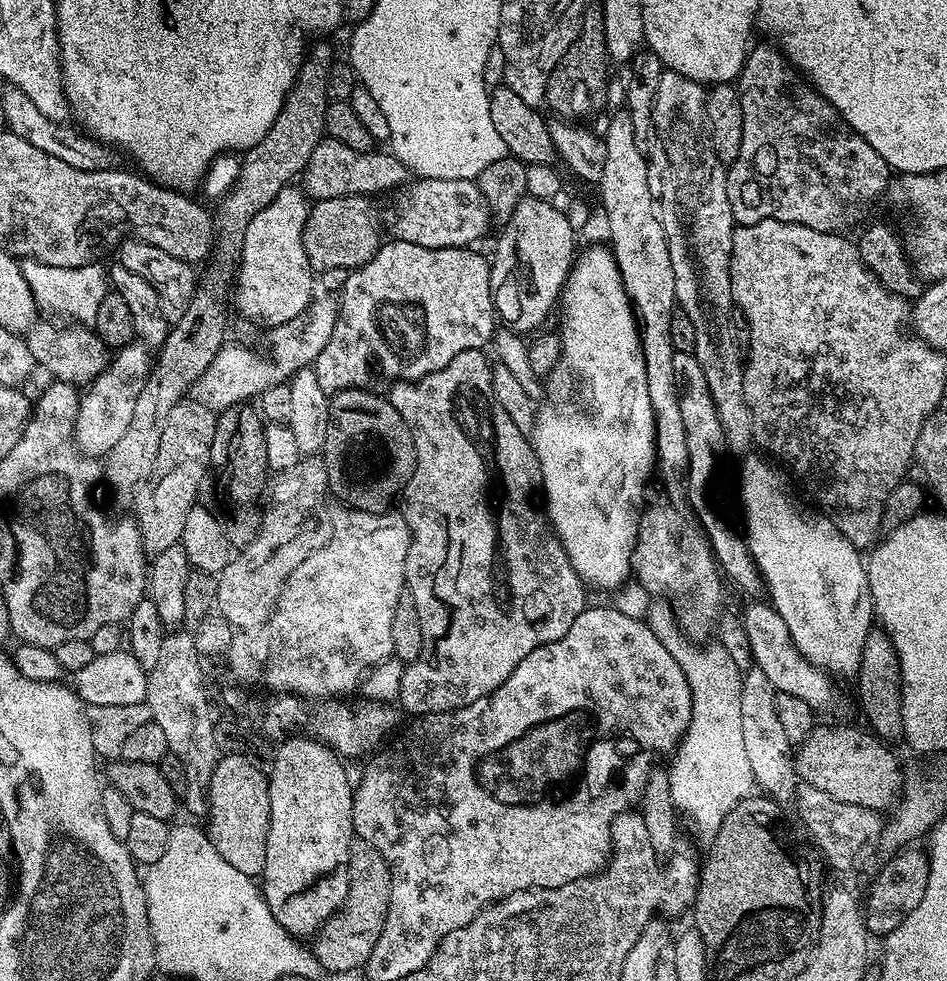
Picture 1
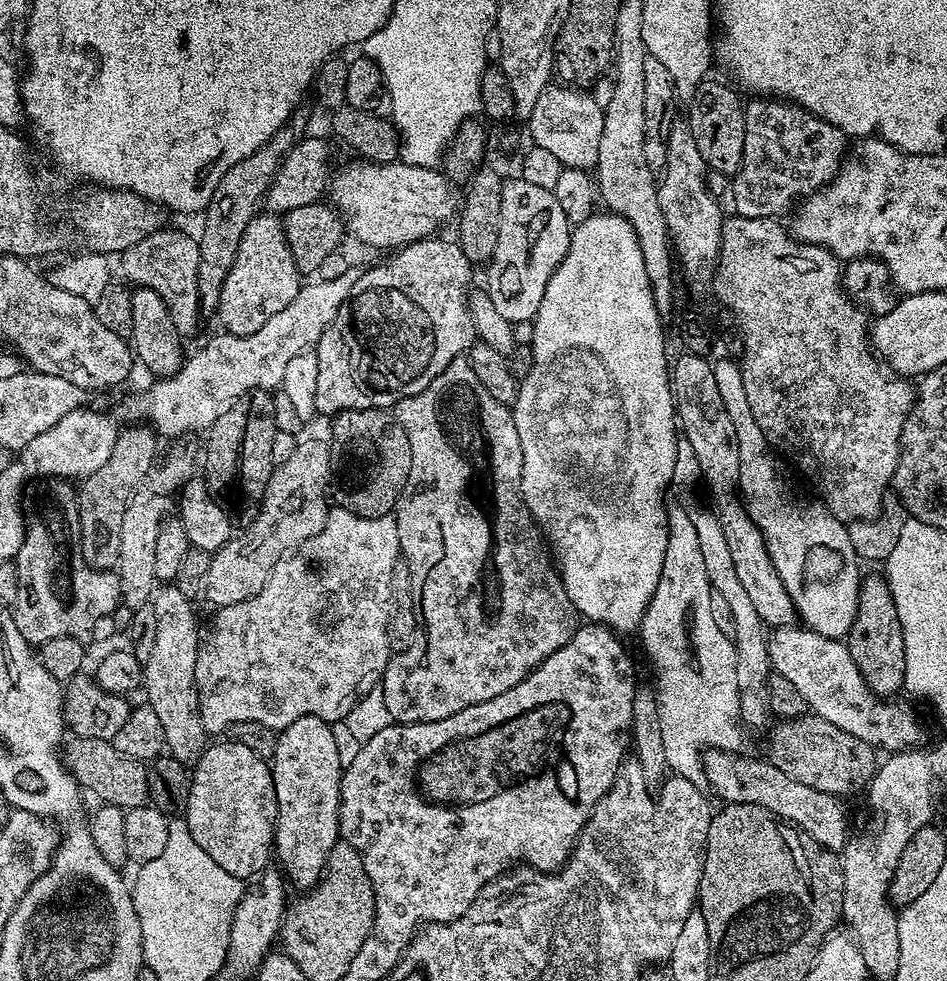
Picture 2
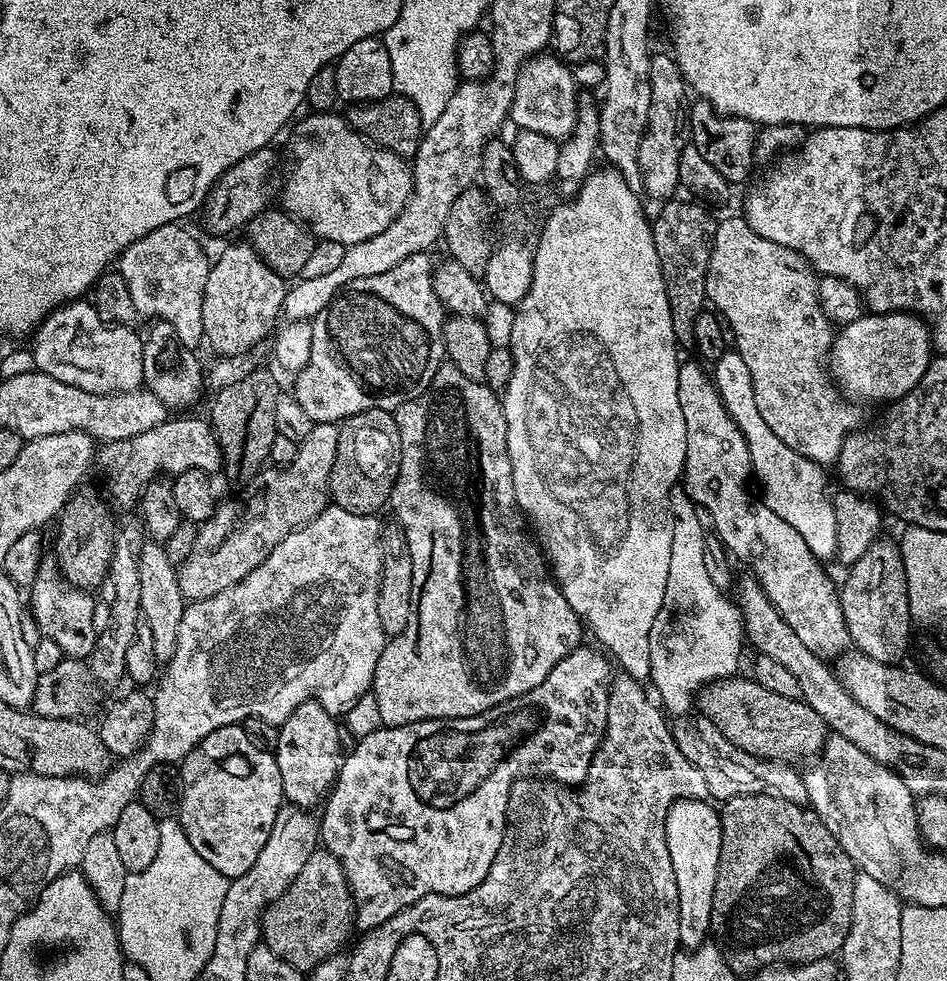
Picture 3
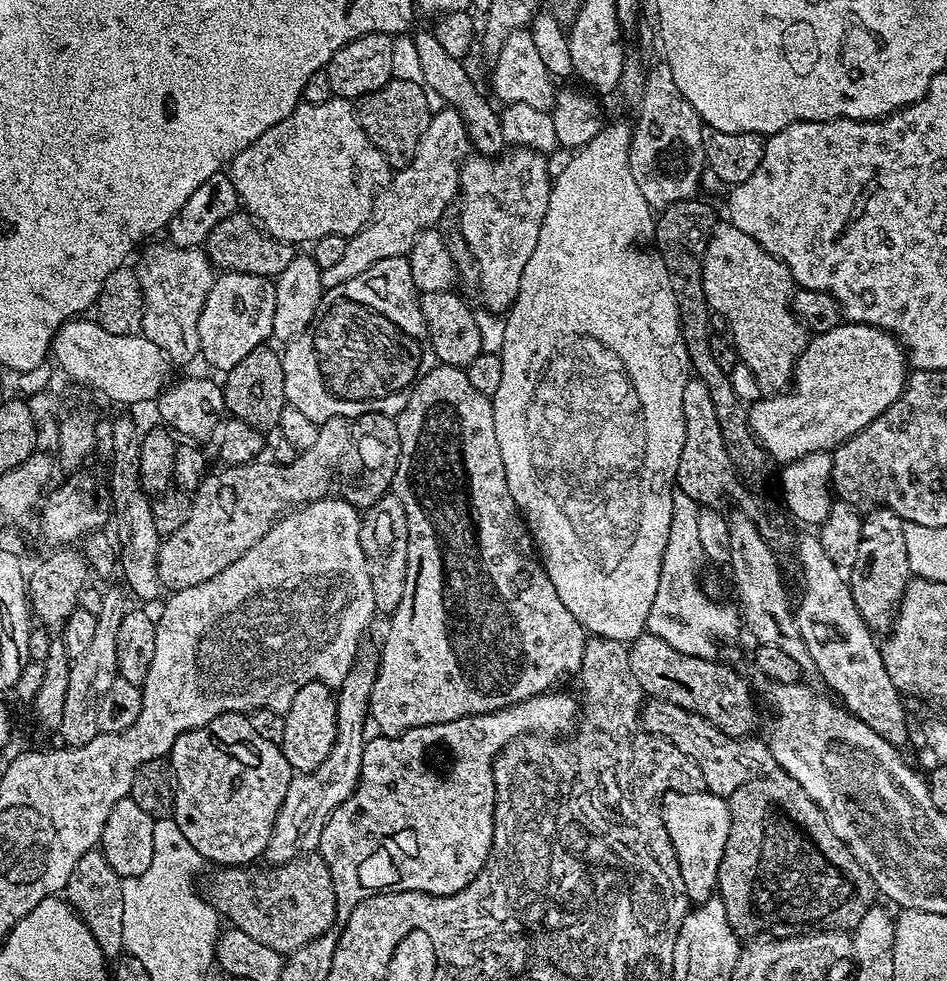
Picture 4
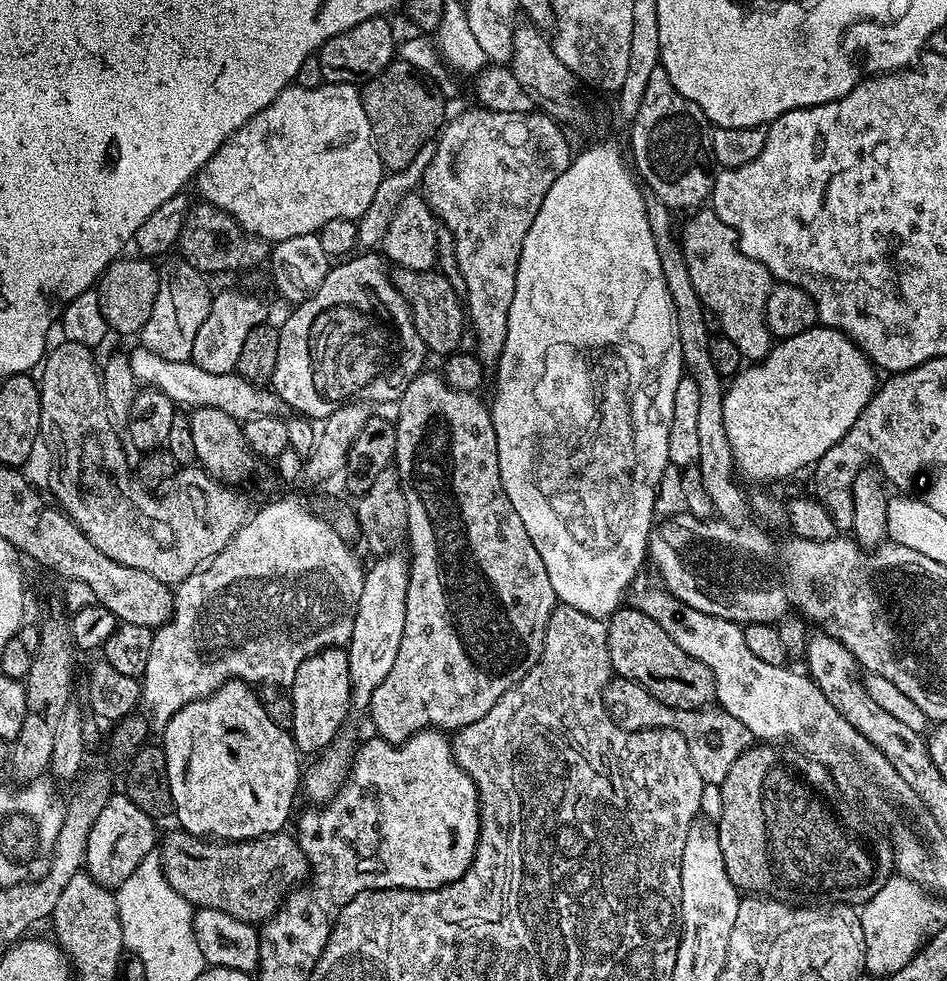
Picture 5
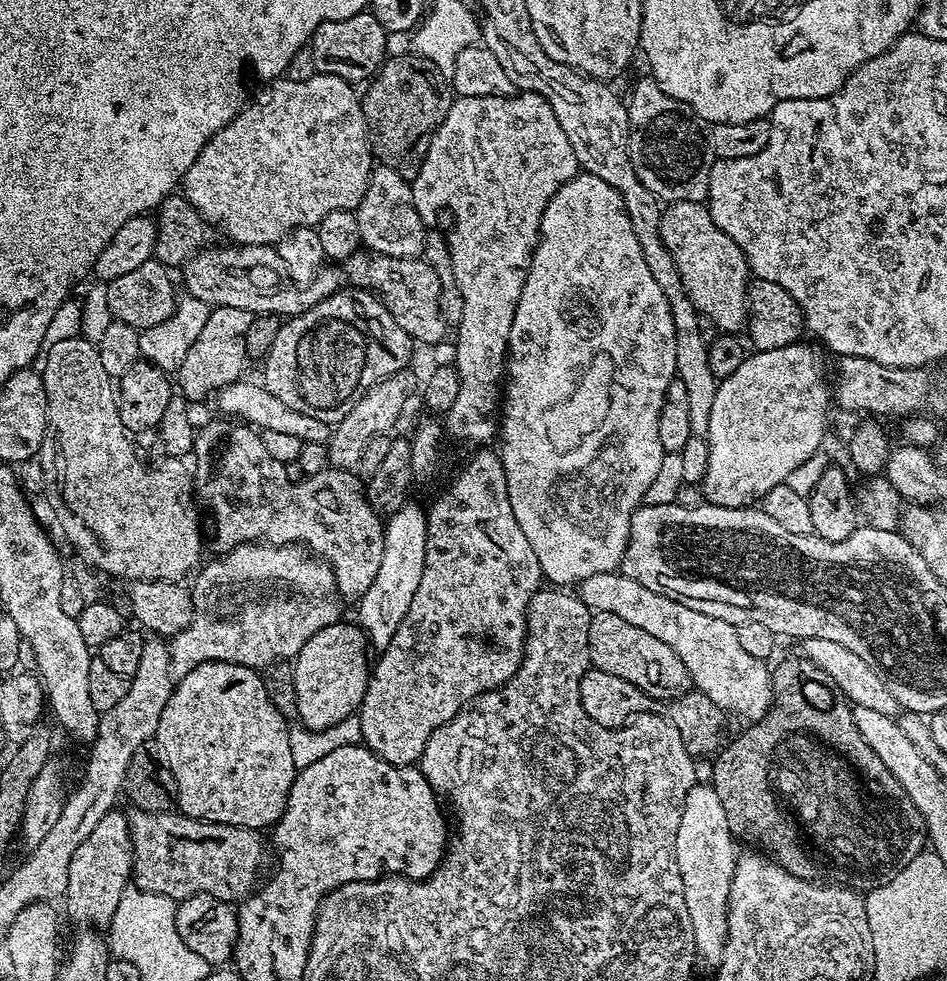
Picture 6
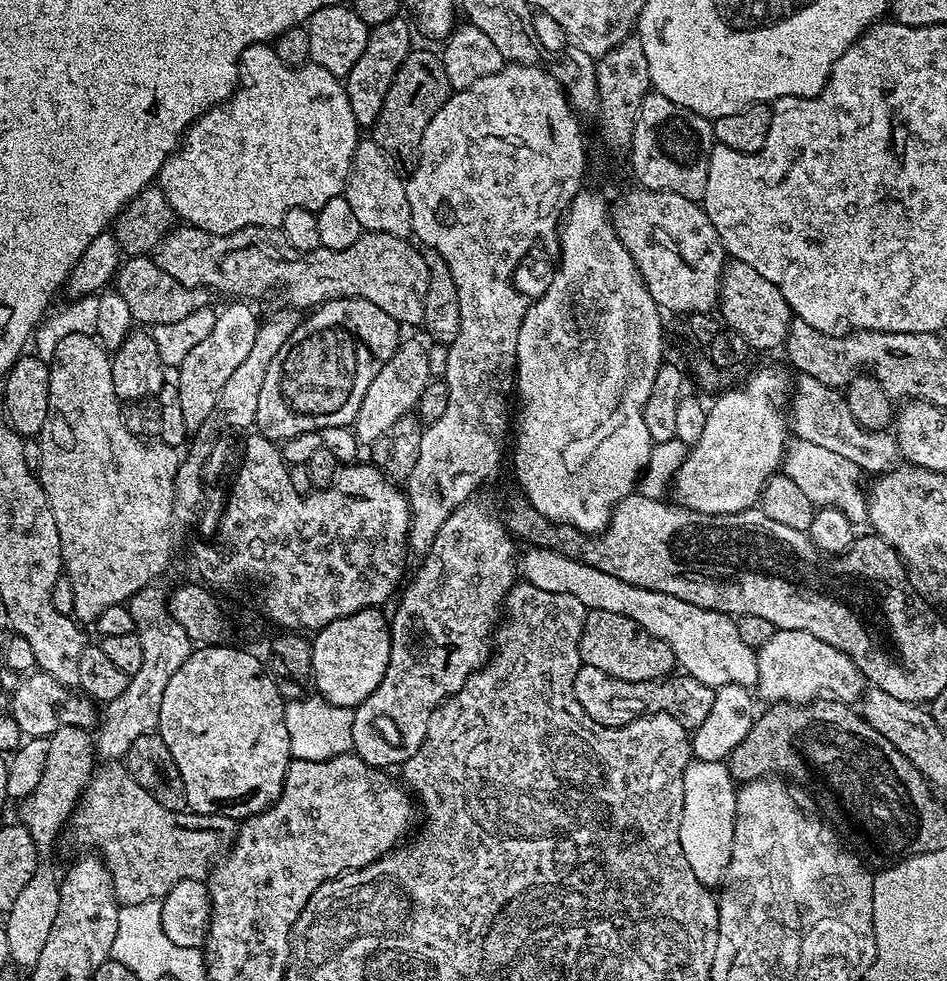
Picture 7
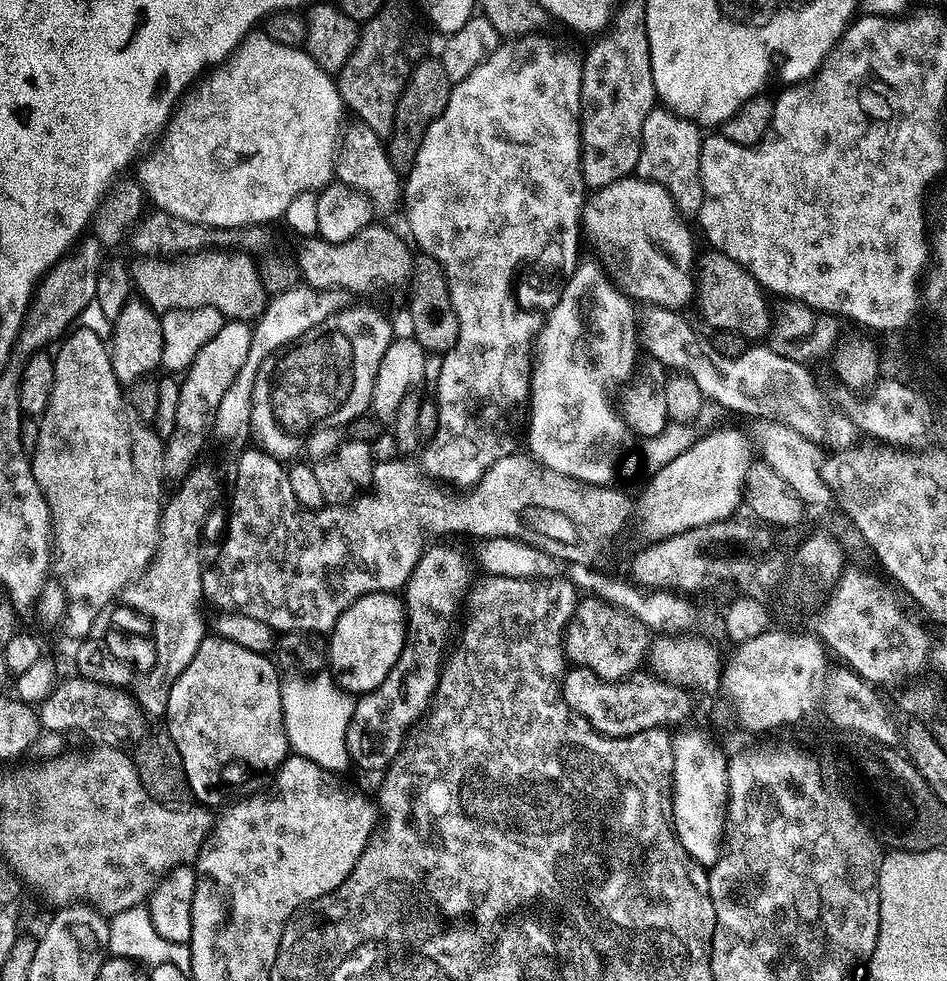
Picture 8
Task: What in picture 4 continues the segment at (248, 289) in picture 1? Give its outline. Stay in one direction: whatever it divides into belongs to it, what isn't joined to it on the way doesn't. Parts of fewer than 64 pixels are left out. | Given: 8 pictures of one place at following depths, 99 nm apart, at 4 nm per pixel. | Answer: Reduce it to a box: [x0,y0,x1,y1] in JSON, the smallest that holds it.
[198,271,276,374]

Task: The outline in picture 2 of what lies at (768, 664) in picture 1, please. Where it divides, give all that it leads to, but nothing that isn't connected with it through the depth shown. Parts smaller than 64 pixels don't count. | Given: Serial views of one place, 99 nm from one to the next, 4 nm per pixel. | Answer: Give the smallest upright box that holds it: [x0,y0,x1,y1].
[768,624,927,752]

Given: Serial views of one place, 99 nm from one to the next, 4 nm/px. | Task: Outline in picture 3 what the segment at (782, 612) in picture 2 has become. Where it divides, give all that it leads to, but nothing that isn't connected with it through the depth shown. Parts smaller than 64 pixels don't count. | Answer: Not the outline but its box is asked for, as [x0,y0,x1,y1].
[678,361,849,658]

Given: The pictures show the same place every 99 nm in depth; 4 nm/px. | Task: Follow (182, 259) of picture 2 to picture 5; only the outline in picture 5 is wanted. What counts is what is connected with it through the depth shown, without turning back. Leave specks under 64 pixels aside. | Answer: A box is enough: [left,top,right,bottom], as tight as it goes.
[138,262,214,362]

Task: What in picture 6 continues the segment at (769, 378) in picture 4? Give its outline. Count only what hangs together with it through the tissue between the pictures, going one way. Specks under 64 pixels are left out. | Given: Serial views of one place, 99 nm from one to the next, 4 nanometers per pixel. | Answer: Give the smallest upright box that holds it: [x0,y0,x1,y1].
[660,202,750,334]

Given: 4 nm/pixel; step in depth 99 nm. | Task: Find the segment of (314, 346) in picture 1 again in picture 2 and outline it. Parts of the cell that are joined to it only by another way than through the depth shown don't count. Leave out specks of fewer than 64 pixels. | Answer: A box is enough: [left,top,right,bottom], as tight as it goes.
[119,270,358,437]

